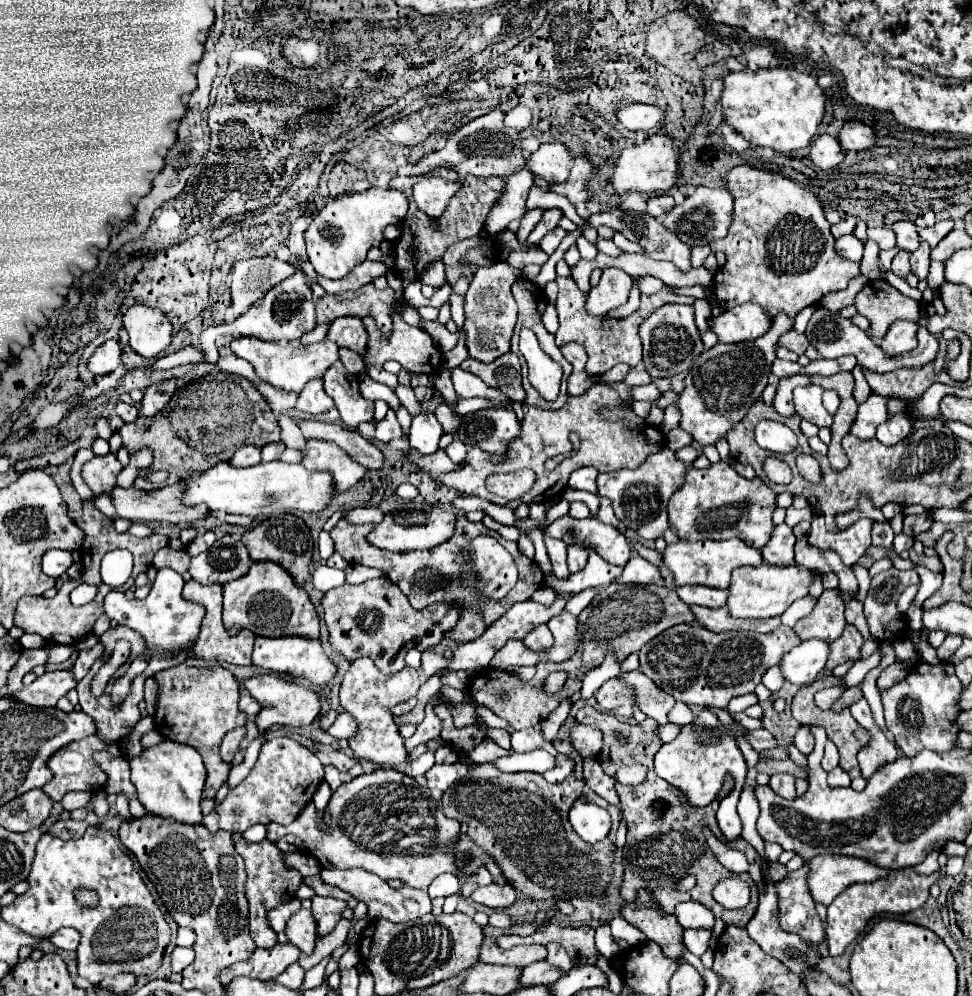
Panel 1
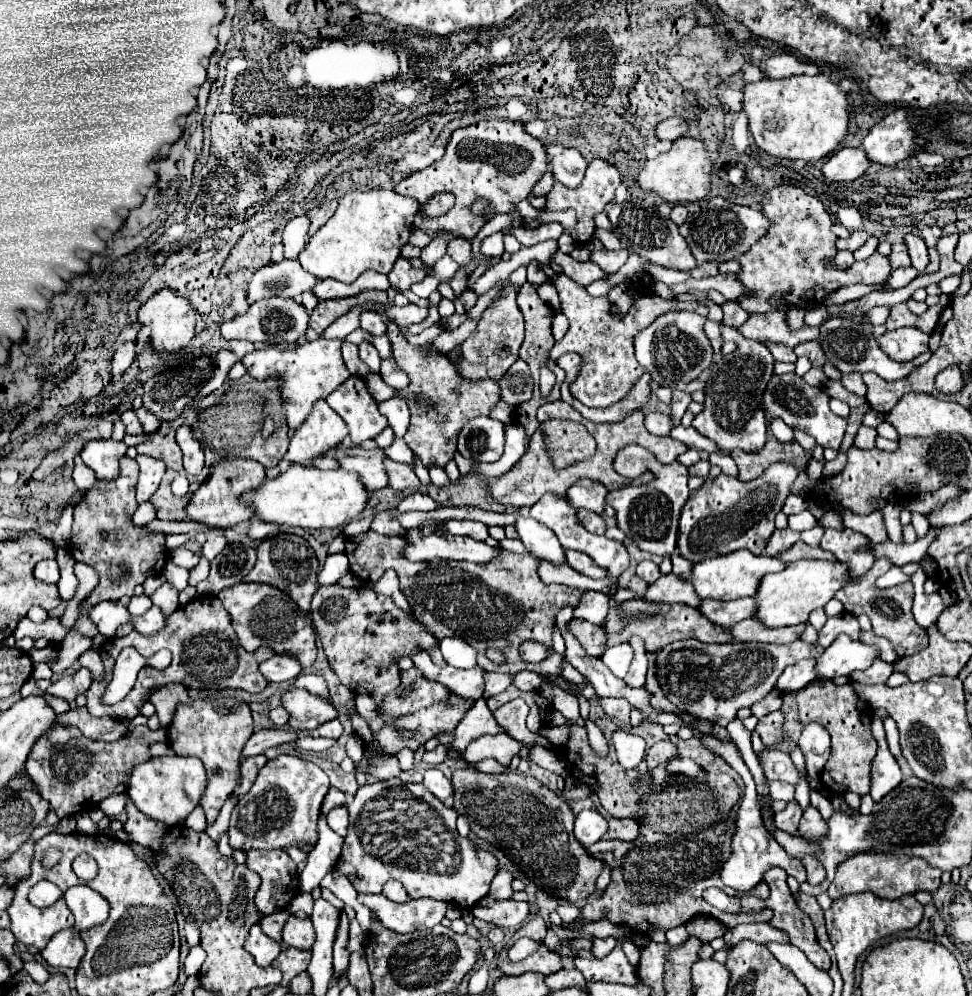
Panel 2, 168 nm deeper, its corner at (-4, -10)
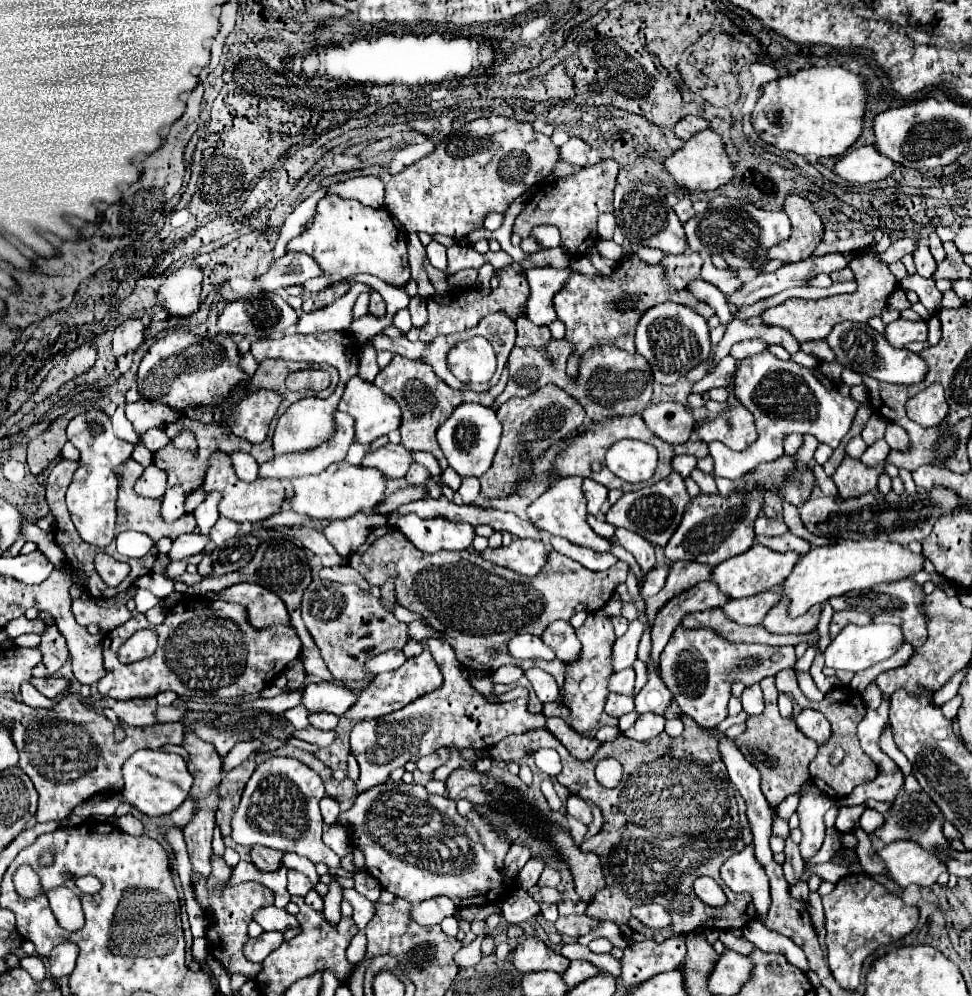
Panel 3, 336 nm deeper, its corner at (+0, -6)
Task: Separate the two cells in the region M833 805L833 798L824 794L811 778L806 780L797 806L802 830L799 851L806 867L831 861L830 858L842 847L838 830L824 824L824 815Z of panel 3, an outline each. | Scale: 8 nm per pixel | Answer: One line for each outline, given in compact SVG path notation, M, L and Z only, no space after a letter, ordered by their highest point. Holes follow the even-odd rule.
M811 778L806 780L803 795L797 806L799 827L802 830L799 851L804 863L814 858L822 847L827 829L824 824L824 815L833 805L835 805L833 798L824 794Z
M827 827L822 847L814 858L811 858L807 863L805 863L806 867L831 861L830 858L842 847L842 842L840 842L840 838L838 838L837 834L838 830L835 827Z

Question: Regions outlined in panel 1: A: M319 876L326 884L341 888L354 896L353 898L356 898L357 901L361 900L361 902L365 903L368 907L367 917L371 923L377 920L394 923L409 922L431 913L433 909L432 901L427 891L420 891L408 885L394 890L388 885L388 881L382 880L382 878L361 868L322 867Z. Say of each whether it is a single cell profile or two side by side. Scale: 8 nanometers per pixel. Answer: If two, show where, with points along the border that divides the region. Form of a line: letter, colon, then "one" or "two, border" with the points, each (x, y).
A: one

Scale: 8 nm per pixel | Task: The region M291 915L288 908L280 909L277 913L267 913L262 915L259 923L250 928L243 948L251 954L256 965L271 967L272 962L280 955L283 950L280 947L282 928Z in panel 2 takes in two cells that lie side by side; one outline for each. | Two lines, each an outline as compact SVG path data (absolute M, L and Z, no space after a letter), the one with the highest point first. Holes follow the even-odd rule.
M288 908L280 909L277 913L267 913L262 915L259 921L260 929L265 936L277 941L281 941L282 928L292 912Z
M259 923L254 924L244 941L243 948L251 954L251 958L254 958L256 965L264 967L271 967L272 962L280 955L283 950L281 941L273 940L269 936L265 936L262 929L260 929Z

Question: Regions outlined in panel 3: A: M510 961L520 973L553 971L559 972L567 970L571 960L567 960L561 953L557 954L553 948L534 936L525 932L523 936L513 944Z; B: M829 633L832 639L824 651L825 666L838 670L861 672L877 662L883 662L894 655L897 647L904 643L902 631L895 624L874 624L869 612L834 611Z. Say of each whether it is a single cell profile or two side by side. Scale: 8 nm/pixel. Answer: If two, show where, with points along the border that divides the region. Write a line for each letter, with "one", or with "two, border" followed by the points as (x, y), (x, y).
A: one
B: two, border (871, 623), (860, 626), (854, 624), (846, 625), (832, 639)

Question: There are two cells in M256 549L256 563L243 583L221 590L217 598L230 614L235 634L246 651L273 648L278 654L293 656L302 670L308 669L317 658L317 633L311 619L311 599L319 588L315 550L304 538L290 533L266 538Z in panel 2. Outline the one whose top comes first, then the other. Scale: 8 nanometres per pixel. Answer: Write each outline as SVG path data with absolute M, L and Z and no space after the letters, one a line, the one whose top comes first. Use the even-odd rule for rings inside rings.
M280 533L271 538L266 538L258 544L256 549L256 563L243 579L243 583L275 586L275 588L287 594L302 612L311 613L311 599L319 588L319 582L317 582L319 564L314 548L310 548L310 544L300 536Z
M239 583L221 590L217 598L230 614L235 634L246 651L273 648L278 654L293 656L302 670L312 667L317 658L317 633L312 626L311 613L302 612L287 594L268 584Z

